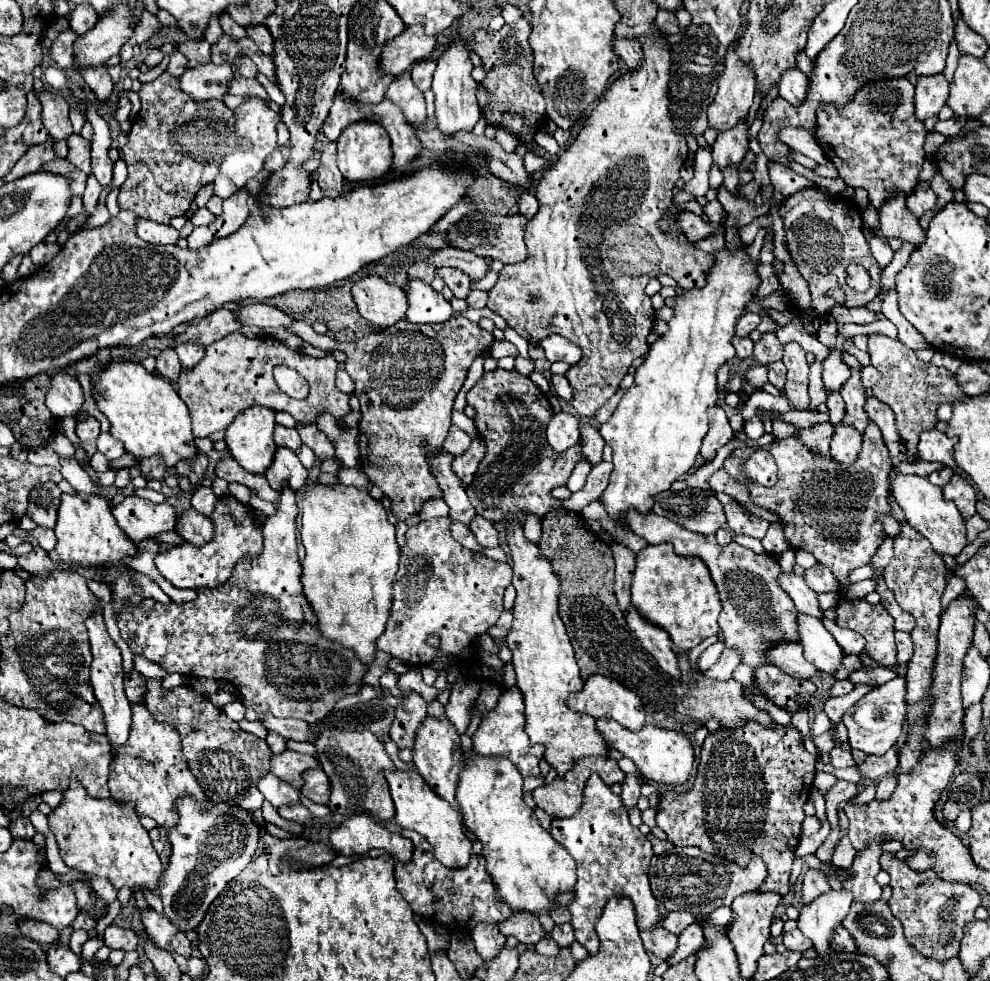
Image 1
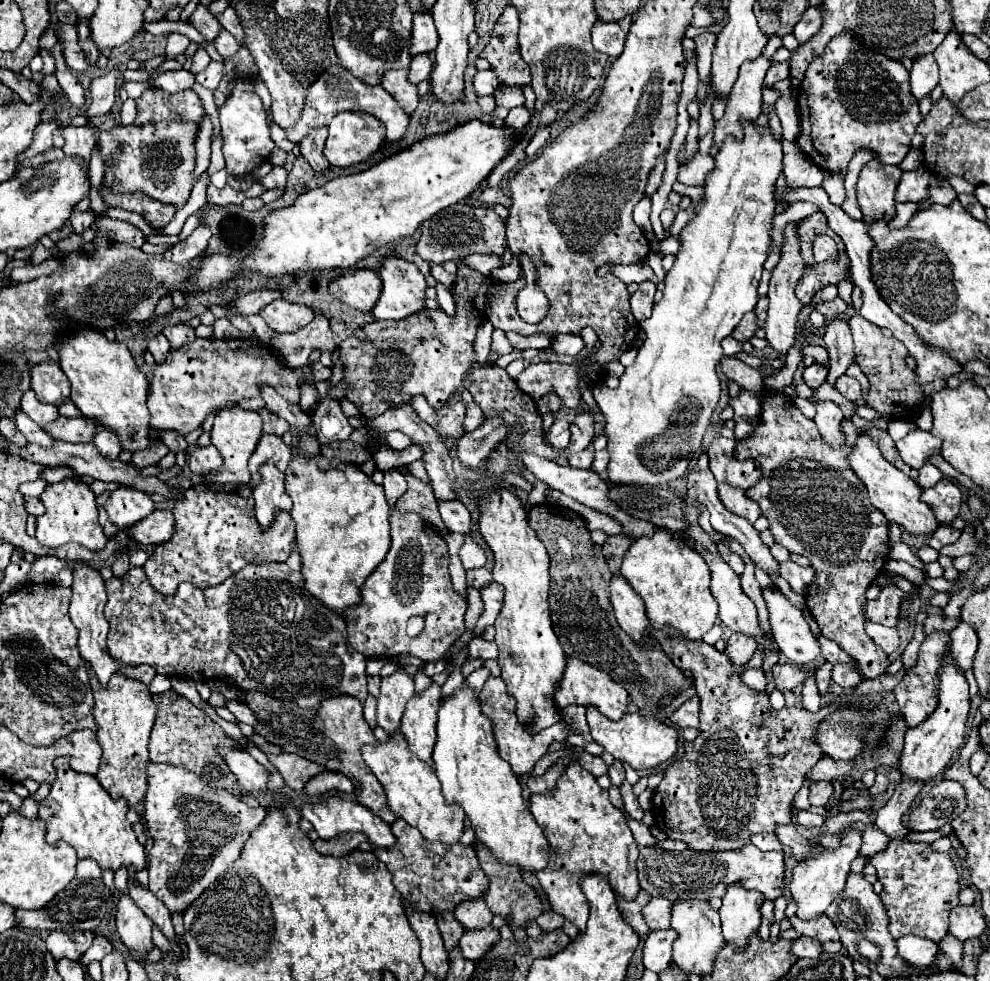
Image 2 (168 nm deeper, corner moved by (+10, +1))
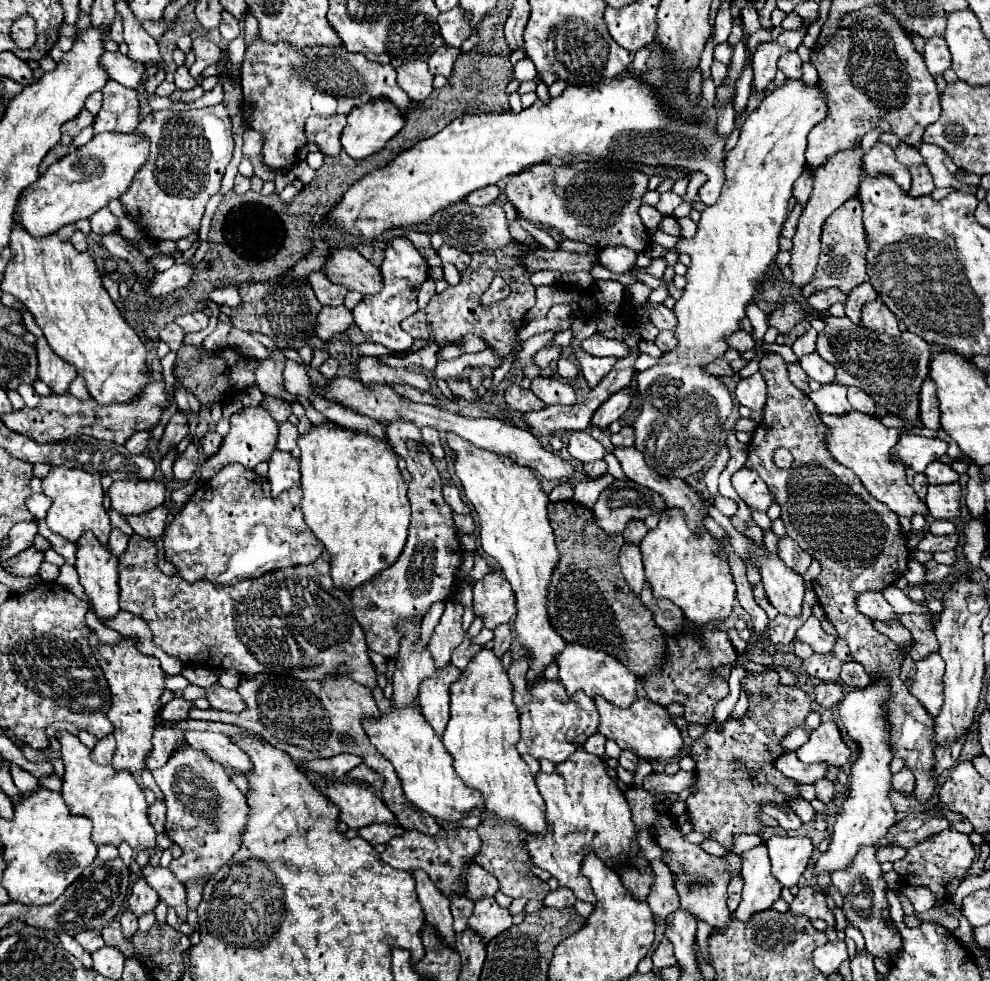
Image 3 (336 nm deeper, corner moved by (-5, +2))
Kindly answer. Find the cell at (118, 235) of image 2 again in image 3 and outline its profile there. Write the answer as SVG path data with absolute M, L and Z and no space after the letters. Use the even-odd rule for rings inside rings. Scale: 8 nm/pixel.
M108 207L100 209L98 213L94 213L88 221L90 221L92 233L96 233L96 235L112 233L112 231L118 227L118 221L116 221L116 217L110 213L110 209L108 209Z

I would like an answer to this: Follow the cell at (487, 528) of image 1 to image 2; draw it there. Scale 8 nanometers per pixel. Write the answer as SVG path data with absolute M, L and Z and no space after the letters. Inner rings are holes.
M459 500L441 502L439 512L441 512L441 518L451 532L471 534L471 512Z

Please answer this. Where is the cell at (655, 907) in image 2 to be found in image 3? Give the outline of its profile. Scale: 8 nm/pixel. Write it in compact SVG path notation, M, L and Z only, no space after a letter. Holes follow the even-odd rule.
M652 861L650 865L654 871L654 881L650 887L648 903L658 919L666 919L668 913L672 913L676 907L680 907L680 899L674 889L674 877L662 861Z

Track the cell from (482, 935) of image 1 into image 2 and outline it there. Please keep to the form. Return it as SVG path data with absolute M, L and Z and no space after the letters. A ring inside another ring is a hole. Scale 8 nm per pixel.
M463 902L455 910L455 918L461 922L465 930L483 930L491 924L491 910L485 906L485 902Z

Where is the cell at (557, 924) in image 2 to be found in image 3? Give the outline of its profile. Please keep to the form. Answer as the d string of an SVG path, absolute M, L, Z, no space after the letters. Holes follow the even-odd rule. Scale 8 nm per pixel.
M558 887L556 891L550 891L546 897L544 897L544 905L546 907L558 907L558 909L562 909L562 907L566 907L566 905L574 905L576 903L576 897L574 897L574 893L568 889L568 887Z

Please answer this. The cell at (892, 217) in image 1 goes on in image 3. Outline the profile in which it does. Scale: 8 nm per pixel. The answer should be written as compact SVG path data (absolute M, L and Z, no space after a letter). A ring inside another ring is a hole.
M878 141L866 155L864 155L864 171L868 175L876 175L876 173L888 173L890 177L894 177L894 181L908 191L910 185L910 171L906 165L896 161L894 149L882 141Z

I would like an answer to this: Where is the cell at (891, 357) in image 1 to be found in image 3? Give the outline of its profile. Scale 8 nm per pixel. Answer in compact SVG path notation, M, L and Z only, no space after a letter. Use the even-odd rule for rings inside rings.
M880 299L870 301L862 307L862 323L868 329L884 331L884 333L890 333L890 335L900 335L896 317L890 313L890 309Z

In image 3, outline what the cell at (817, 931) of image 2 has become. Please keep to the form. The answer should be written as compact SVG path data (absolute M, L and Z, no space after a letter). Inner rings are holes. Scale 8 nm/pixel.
M800 887L794 901L790 903L790 911L796 915L806 915L808 919L824 919L828 927L834 927L834 913L828 909L824 893L814 887Z

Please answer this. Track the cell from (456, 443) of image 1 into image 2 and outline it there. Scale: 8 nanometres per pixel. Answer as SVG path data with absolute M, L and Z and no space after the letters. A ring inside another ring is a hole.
M417 396L413 398L411 406L415 408L415 414L421 420L425 420L429 426L433 426L441 438L457 440L461 434L465 434L465 428L463 428L465 406L461 402L457 402L455 406L443 406L441 410L433 410L431 406L427 406L425 398Z

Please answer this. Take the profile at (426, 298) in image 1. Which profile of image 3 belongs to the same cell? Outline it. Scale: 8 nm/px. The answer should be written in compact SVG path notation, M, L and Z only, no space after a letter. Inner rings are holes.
M394 237L384 249L384 261L380 265L380 273L382 273L382 283L384 283L382 291L378 295L364 297L352 313L354 313L356 325L362 329L362 333L370 341L382 343L386 347L390 347L388 343L392 343L392 350L402 351L410 348L414 340L400 329L400 321L406 319L408 315L416 313L416 309L418 309L416 307L416 297L418 297L420 285L428 277L428 263L416 251L416 247L410 243L410 239Z

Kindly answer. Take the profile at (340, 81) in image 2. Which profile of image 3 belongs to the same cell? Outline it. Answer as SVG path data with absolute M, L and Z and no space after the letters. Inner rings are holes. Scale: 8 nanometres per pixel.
M260 35L246 47L240 63L240 85L246 109L244 121L254 131L264 133L264 165L274 171L288 171L296 163L296 153L306 145L304 121L310 115L350 113L352 107L380 97L390 99L402 113L410 109L410 99L398 87L396 71L390 65L378 65L344 47L298 49L288 41L264 41Z

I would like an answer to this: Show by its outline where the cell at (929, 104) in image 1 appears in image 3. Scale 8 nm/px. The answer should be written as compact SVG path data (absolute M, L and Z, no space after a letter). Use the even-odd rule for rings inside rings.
M944 37L926 39L924 47L924 63L932 75L944 73L950 67L950 51Z

